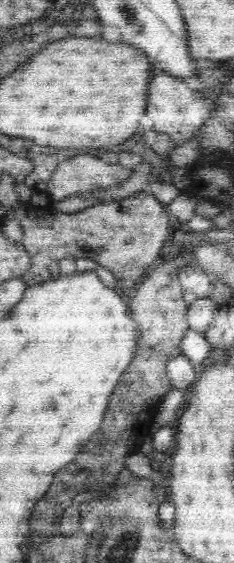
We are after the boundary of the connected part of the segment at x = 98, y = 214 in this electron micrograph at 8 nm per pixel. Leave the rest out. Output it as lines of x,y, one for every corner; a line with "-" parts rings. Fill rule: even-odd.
151,191
137,192
120,200
108,202
98,201
97,204
70,214
47,214
47,218
29,218
29,212
25,205
21,206
23,214
17,214
17,220
23,230
20,243
26,248
31,259
31,264
26,272
20,277
29,287
46,283
59,276
59,261
61,258
74,257
90,258
91,261
104,266
114,274
119,286
126,291
127,295
134,291
141,279
153,267
153,262
159,256
159,250
166,240
168,232
173,228
174,220
170,212
163,209
161,204

